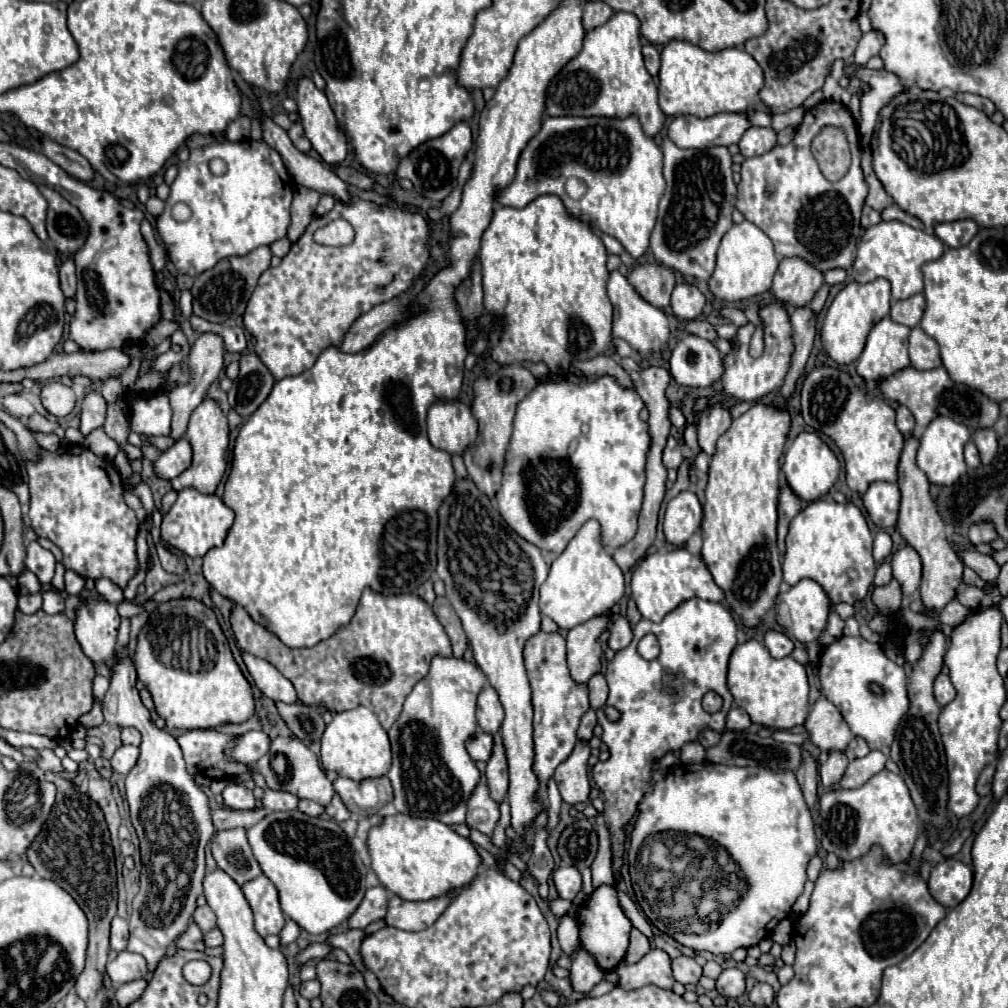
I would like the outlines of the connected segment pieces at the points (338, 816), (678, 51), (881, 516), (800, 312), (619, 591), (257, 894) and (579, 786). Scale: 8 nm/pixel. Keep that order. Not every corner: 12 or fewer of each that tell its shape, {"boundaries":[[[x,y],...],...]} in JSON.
{"boundaries":[[[337,794],[325,808],[333,820],[343,822],[349,810]],[[743,48],[661,52],[665,116],[745,112],[763,70]],[[875,482],[863,506],[879,528],[893,528],[899,488]],[[795,308],[791,314],[791,364],[779,396],[789,402],[813,348],[815,314]],[[589,520],[551,564],[539,608],[571,630],[611,610],[623,572]],[[261,874],[243,894],[263,938],[279,934],[285,916],[277,890]],[[577,742],[555,770],[563,802],[589,798],[589,742]]]}

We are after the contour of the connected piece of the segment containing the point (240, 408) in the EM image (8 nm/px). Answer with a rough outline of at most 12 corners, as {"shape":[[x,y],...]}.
{"shape":[[255,352],[241,354],[231,408],[249,418],[275,384]]}

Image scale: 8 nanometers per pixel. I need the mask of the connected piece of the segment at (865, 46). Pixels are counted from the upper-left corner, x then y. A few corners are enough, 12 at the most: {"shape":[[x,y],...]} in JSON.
{"shape":[[871,30],[855,50],[855,64],[865,66],[879,54],[885,36]]}

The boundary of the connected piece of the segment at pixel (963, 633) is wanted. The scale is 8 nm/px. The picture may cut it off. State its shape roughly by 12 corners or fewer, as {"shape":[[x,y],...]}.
{"shape":[[967,614],[945,652],[949,810],[971,814],[997,760],[1003,614]]}

